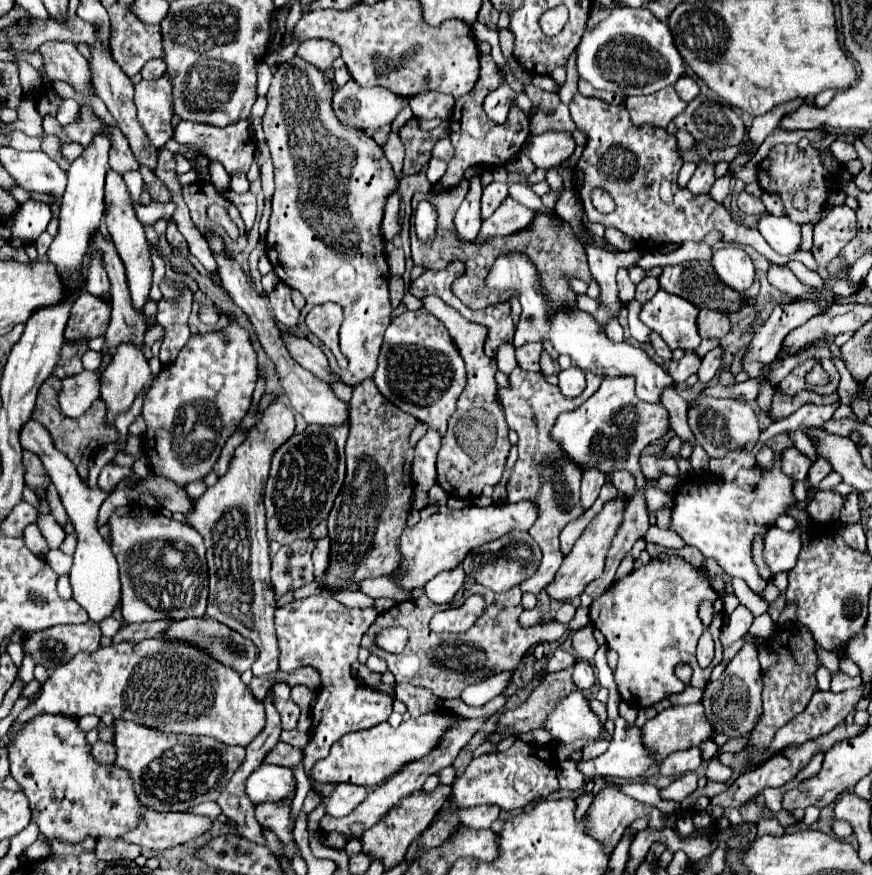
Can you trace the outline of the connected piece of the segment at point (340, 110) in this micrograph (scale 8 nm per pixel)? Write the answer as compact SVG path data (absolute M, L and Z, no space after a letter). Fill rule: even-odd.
M348 80L336 90L332 106L342 124L358 130L378 130L388 126L408 106L408 98L400 98L380 86L360 88Z

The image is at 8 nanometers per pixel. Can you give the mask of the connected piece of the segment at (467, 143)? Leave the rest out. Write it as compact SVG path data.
M491 54L480 55L479 61L480 73L474 90L468 92L466 96L458 98L458 100L456 100L456 106L454 106L454 120L460 124L460 130L458 130L458 136L450 136L456 154L454 154L454 158L448 162L446 174L440 178L440 184L442 184L444 188L456 186L456 184L464 178L464 172L466 172L470 166L476 166L476 164L504 166L508 160L512 160L516 154L520 154L520 150L524 148L524 144L526 144L526 140L528 140L528 136L530 136L530 118L517 106L512 106L506 122L500 124L500 126L494 124L494 122L484 114L482 102L484 102L484 98L488 96L488 92L492 92L492 90L498 88L500 77L498 75L498 66L494 62Z

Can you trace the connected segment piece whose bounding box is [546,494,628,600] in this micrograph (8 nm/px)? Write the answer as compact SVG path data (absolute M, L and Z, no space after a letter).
M618 494L614 500L610 500L610 502L604 504L604 508L600 510L600 514L588 524L588 528L576 540L576 544L570 550L570 554L564 558L560 570L556 572L556 578L546 586L546 592L548 592L550 598L556 598L556 600L576 598L576 596L580 596L584 592L586 584L590 584L592 580L596 580L604 572L604 562L606 562L608 546L612 544L612 538L616 536L616 530L620 528L620 522L624 518L626 506L628 506L626 494Z

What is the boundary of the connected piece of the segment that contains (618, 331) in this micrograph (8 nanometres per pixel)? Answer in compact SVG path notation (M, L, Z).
M612 316L612 318L606 322L606 334L608 334L608 338L612 338L612 340L624 340L624 330L622 330L622 326L620 326L620 322L618 322L616 316Z

